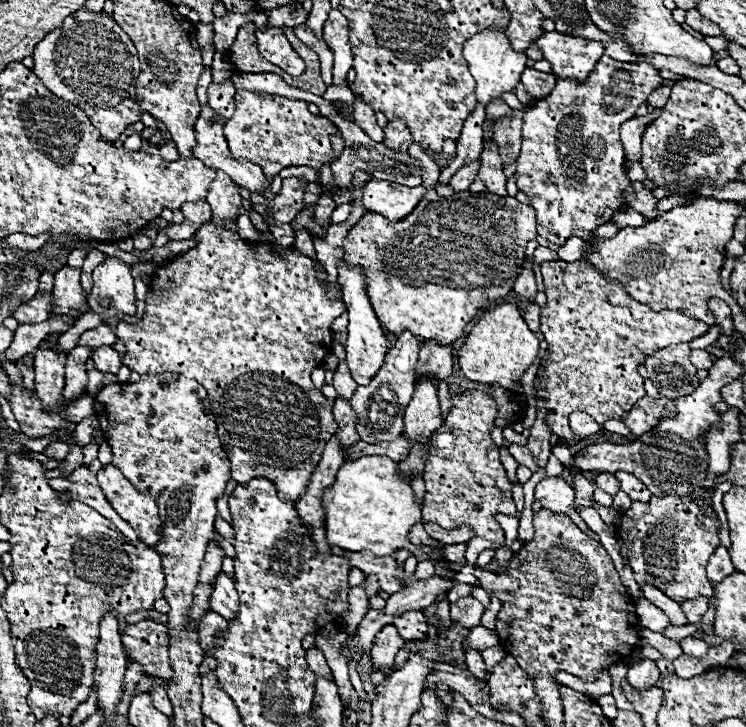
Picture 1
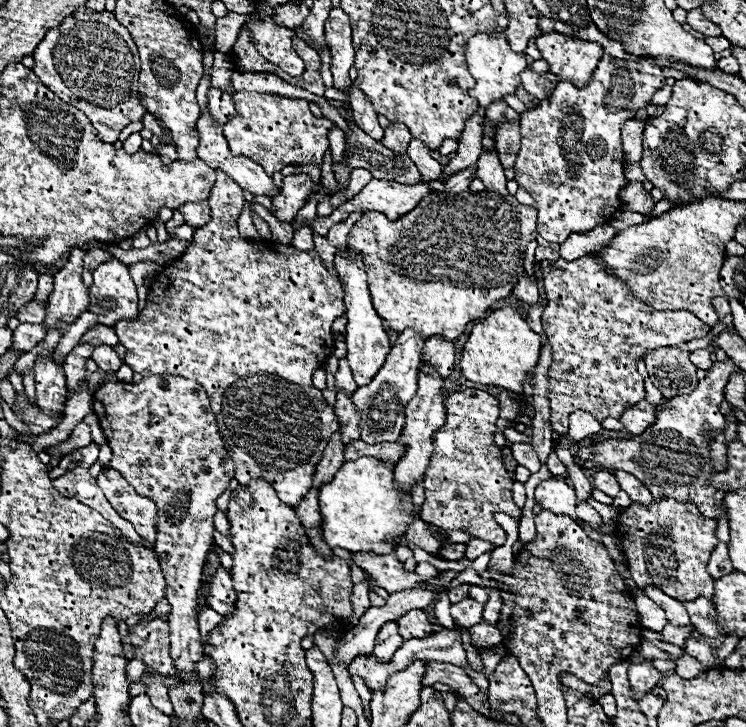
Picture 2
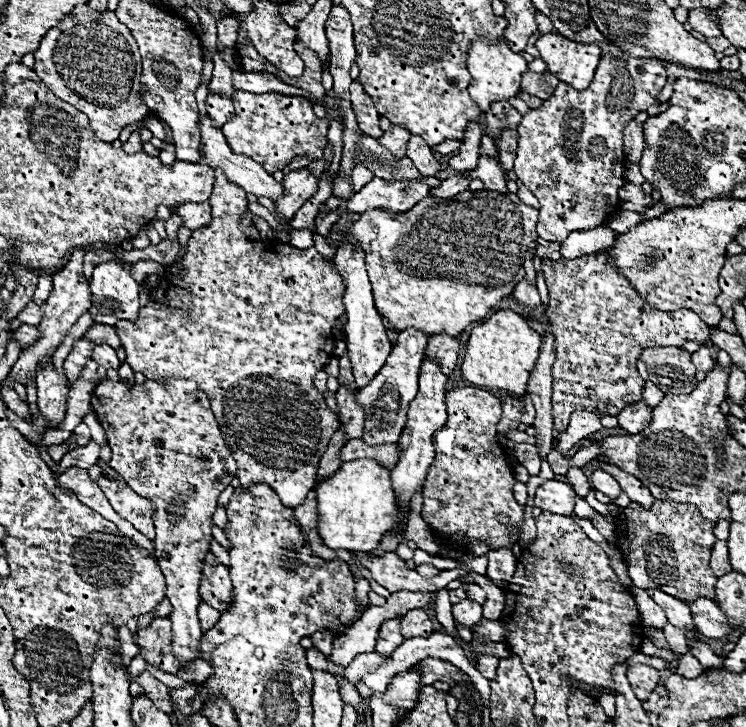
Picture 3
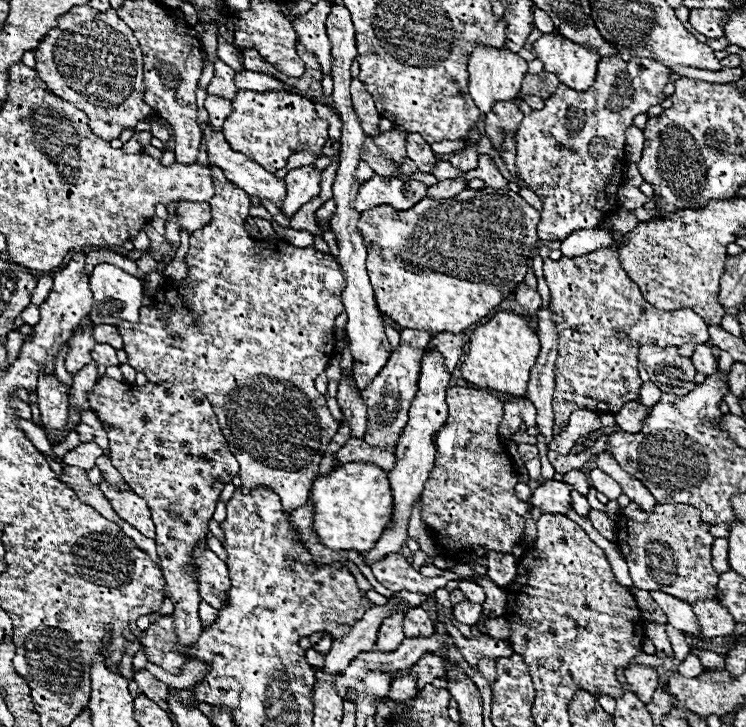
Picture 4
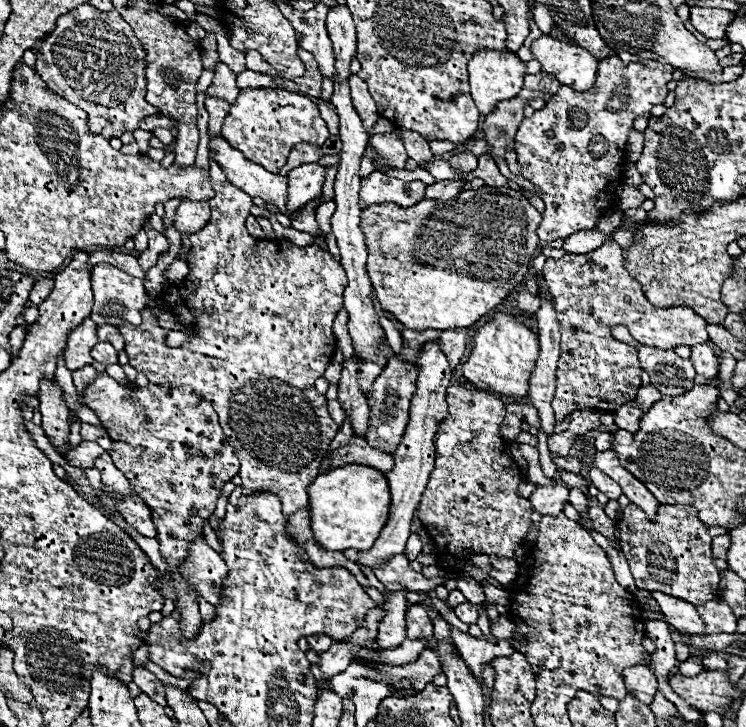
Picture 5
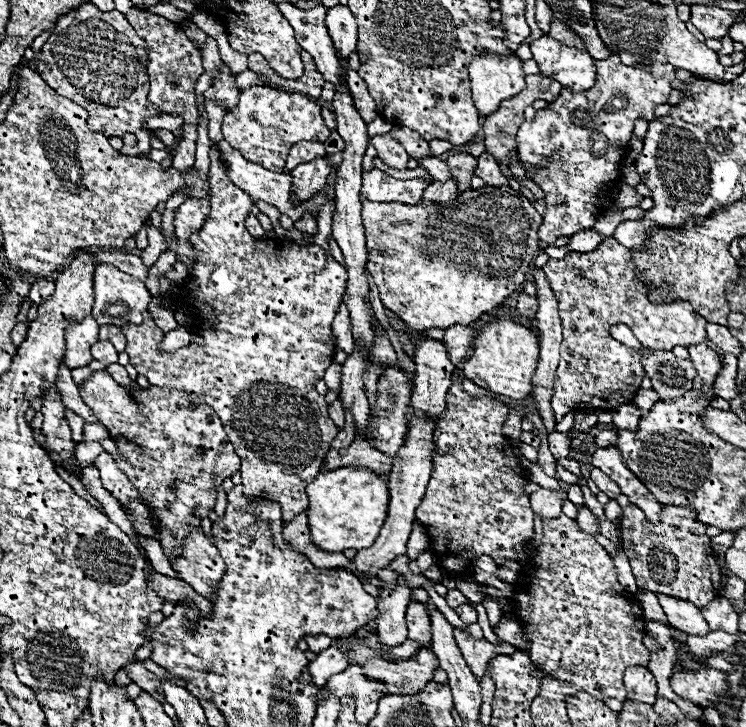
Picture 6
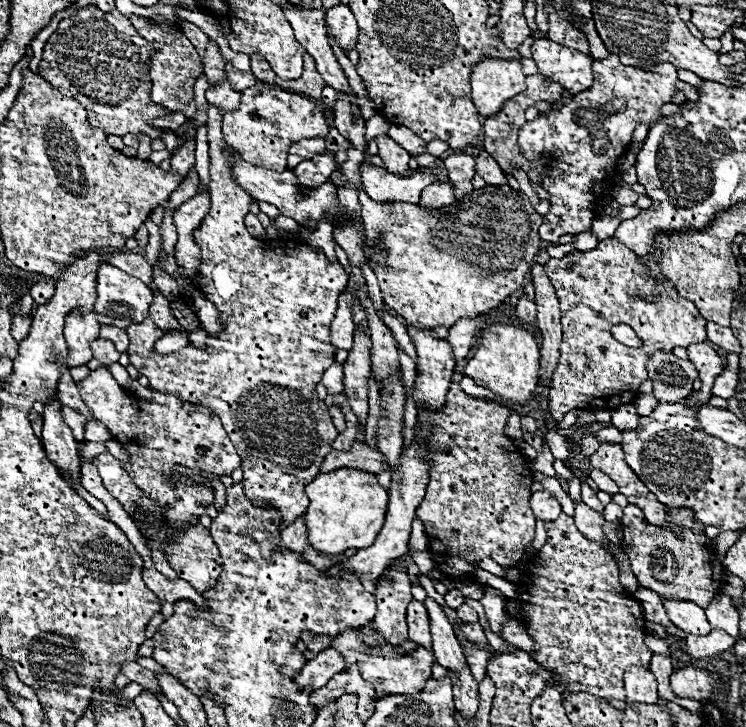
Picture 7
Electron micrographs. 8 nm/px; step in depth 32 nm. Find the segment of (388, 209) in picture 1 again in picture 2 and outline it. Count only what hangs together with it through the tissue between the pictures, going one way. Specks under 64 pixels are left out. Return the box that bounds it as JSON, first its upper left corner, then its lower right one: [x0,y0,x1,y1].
[311,178,428,236]

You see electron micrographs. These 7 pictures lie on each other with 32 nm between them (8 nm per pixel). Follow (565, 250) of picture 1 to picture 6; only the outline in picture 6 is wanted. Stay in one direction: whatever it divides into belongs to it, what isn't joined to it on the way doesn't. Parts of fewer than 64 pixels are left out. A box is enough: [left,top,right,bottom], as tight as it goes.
[568,230,602,252]

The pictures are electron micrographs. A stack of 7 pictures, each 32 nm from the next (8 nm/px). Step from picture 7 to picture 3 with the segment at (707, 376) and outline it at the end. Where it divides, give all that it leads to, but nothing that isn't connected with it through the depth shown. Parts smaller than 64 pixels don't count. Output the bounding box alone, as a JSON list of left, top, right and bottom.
[692,348,714,372]

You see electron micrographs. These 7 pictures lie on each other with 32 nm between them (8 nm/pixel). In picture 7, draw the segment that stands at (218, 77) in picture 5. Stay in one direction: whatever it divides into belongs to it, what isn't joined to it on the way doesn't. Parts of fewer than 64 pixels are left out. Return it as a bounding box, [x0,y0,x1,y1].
[206,78,240,114]

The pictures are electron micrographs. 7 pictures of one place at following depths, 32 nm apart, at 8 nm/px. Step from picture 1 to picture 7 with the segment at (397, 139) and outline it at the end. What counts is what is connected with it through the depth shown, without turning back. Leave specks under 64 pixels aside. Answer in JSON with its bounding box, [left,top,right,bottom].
[374,136,410,172]

